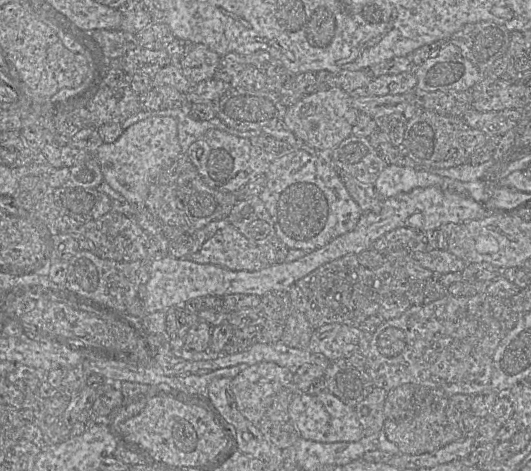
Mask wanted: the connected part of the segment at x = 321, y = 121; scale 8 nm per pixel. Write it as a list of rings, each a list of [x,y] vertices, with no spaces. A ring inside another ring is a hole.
[[[340,88],[321,89],[289,106],[283,125],[310,147],[328,153],[352,135],[360,113],[351,106],[353,95]]]

